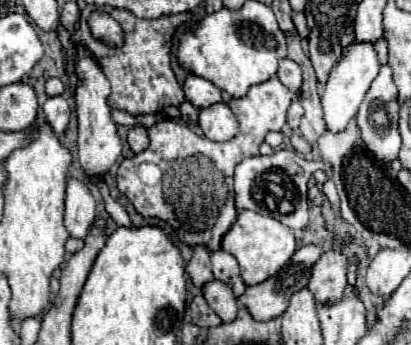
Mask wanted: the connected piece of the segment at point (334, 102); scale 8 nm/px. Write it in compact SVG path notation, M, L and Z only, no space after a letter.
M354 42L352 46L344 48L342 58L338 60L338 64L332 68L330 78L324 86L324 94L322 94L322 108L324 108L324 122L326 128L330 132L342 132L348 122L356 116L360 102L364 100L364 94L368 92L372 80L378 76L380 64L378 64L378 56L374 50L374 44L358 44Z

